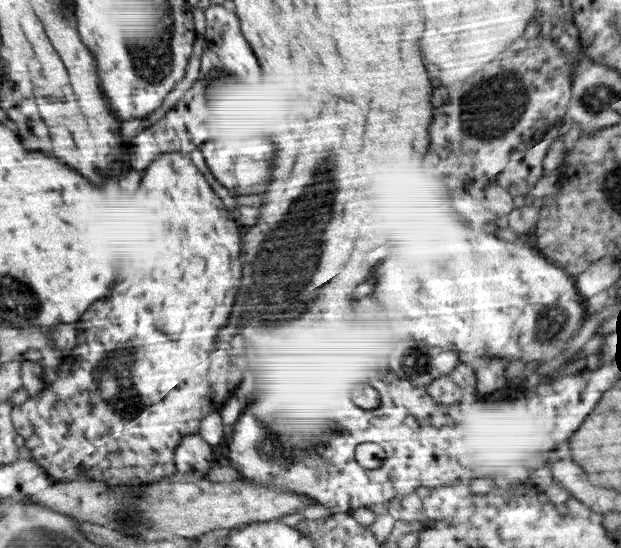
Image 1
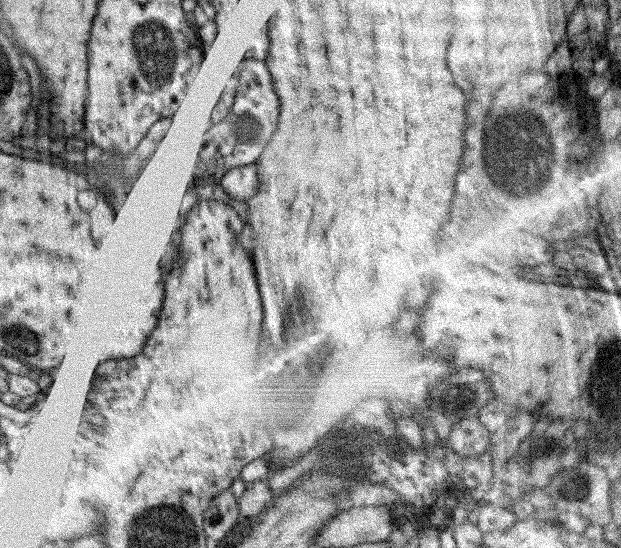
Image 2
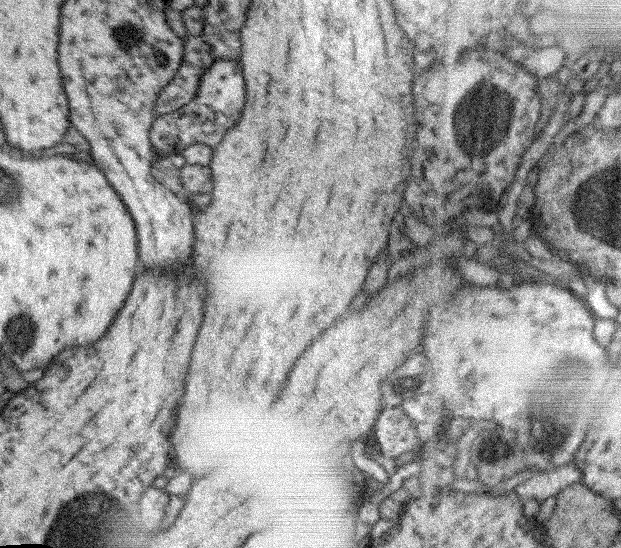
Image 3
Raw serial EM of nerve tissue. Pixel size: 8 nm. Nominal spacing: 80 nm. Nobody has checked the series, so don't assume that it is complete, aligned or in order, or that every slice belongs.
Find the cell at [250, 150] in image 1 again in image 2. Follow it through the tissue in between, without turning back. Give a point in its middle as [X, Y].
[242, 183]

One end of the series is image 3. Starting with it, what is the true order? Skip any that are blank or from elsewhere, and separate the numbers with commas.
3, 2, 1

